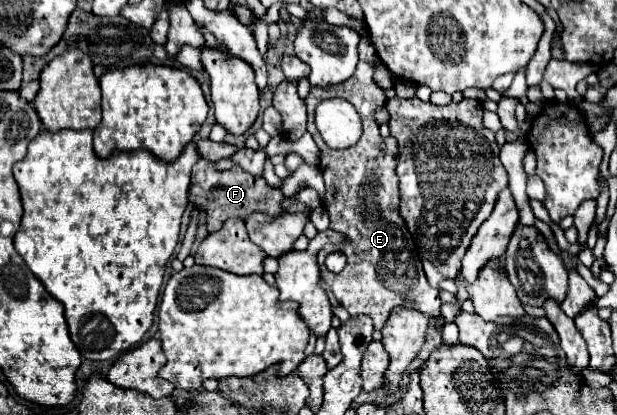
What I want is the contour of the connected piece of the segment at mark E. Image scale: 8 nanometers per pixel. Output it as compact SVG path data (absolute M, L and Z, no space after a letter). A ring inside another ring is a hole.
M359 61L355 75L343 85L335 85L331 89L315 89L307 97L307 131L313 135L315 143L321 149L319 169L325 177L327 185L327 213L331 219L331 229L347 235L347 243L343 245L328 245L317 255L319 273L323 281L331 287L335 299L343 305L349 315L369 315L373 319L375 329L383 329L385 321L393 307L413 307L423 315L439 317L441 299L439 289L427 283L423 273L419 253L413 237L403 225L399 217L399 181L395 175L397 167L397 141L393 137L383 139L379 135L379 127L375 123L375 109L385 105L385 91L379 89L373 81L373 67L365 61ZM341 97L349 101L359 117L363 119L363 135L361 139L347 149L331 149L321 139L315 127L315 109L321 101ZM341 249L347 257L347 265L341 273L331 273L325 267L325 260L332 251Z

